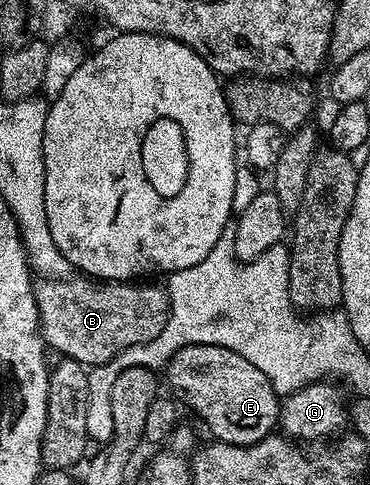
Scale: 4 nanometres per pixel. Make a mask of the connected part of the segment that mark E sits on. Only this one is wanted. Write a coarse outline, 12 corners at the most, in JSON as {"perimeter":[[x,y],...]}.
{"perimeter":[[185,346],[170,391],[214,441],[254,445],[280,397],[247,358]]}

